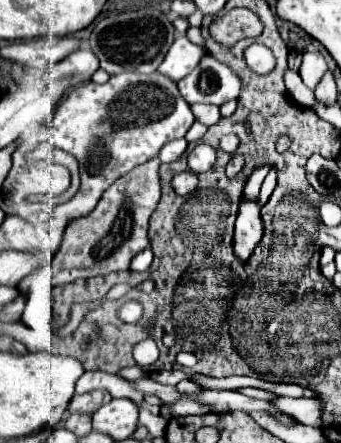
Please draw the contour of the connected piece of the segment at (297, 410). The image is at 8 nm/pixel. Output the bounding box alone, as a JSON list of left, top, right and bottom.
[269,397,321,427]

